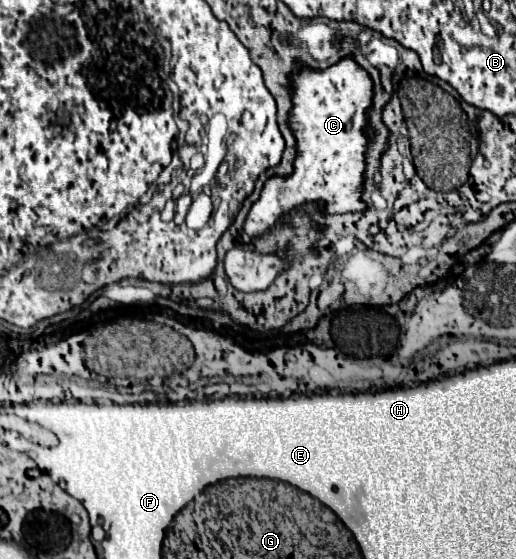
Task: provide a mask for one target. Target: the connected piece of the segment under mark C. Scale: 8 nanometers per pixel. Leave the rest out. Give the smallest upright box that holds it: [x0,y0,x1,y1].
[244,58,372,236]

